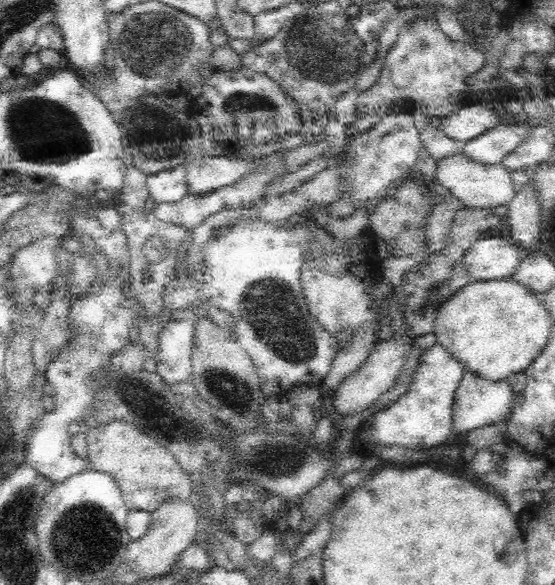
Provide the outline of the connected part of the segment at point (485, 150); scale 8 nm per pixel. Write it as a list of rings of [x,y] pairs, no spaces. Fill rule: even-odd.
[[[528,121],[497,123],[478,137],[465,142],[464,154],[482,164],[501,163],[503,157],[530,137],[533,125]]]

